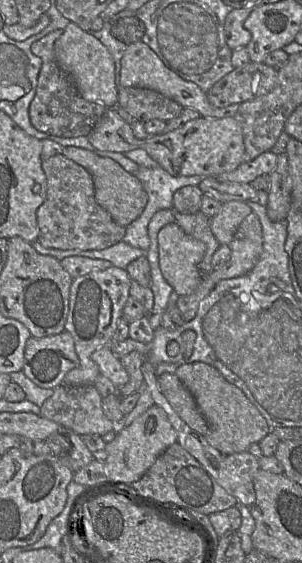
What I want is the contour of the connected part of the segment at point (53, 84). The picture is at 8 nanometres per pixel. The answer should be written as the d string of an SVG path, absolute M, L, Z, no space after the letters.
M54 30L34 42L31 52L42 59L36 93L29 106L30 122L39 131L62 138L88 136L106 111L100 102L85 100L78 92L70 77L57 64L54 45L63 30Z

